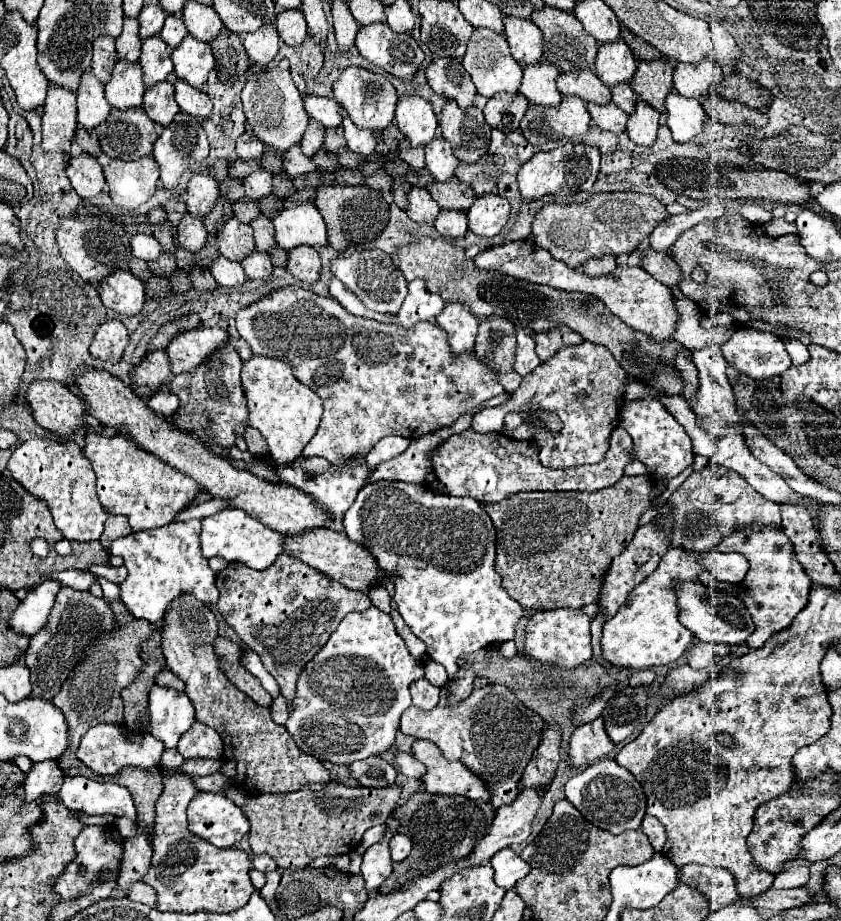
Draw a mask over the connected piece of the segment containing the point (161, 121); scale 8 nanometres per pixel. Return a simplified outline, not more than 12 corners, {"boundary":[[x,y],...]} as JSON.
{"boundary":[[161,81],[143,95],[143,109],[161,127],[179,111],[173,85]]}

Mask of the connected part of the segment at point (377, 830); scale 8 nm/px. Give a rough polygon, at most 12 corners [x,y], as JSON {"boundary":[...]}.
{"boundary":[[384,824],[369,828],[355,849],[357,855],[363,855],[369,845],[384,835]]}

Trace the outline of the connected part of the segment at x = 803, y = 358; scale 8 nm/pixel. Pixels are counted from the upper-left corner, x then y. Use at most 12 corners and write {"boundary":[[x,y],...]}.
{"boundary":[[785,339],[793,365],[803,365],[811,359],[807,347]]}

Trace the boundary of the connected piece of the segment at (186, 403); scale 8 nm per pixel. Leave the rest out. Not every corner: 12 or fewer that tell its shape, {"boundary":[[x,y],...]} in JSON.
{"boundary":[[231,343],[173,377],[175,423],[235,445],[249,419]]}

